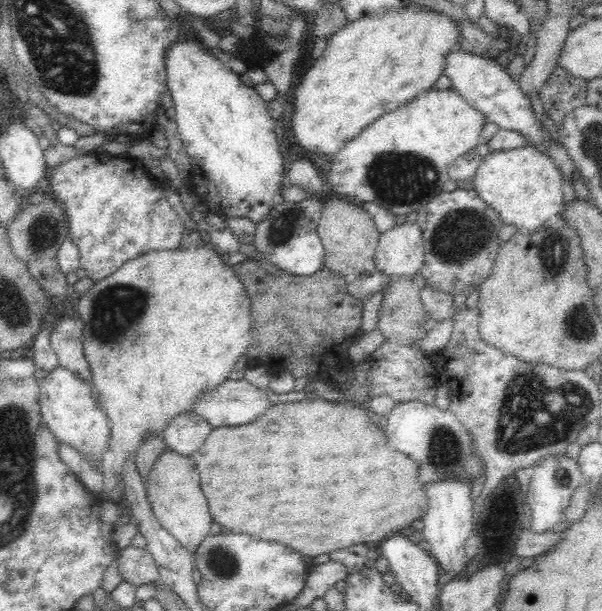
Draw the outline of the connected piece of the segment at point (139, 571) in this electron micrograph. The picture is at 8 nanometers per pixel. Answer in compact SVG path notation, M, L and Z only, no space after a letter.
M129 546L118 550L116 567L122 581L136 587L158 580L158 565L152 554L144 549Z

